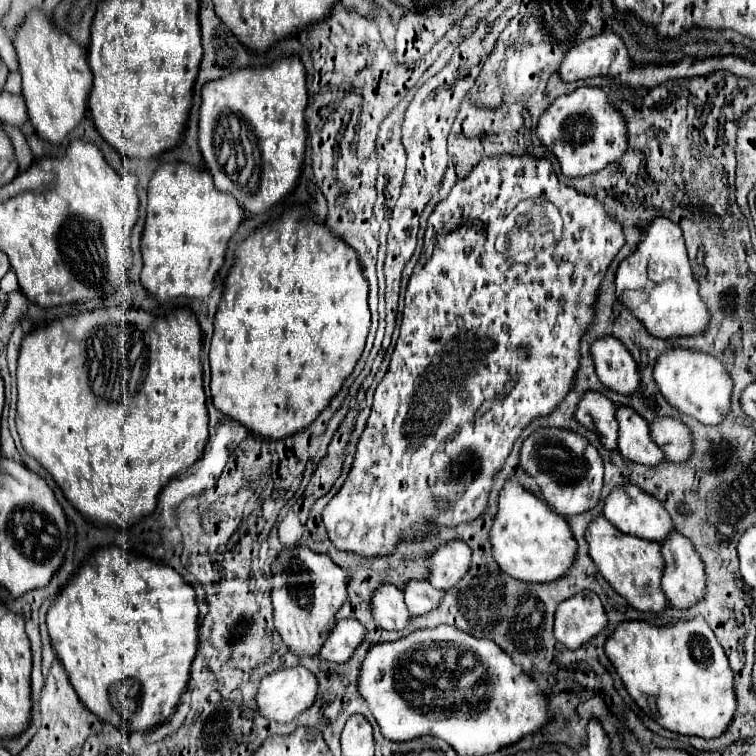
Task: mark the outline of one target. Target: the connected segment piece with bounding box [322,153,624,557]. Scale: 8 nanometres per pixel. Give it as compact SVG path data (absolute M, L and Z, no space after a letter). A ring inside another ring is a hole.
M524 153L520 157L516 155L496 155L496 157L484 157L478 167L462 181L452 187L446 199L442 199L436 209L432 211L428 219L428 229L424 237L424 251L420 265L414 267L414 273L408 281L406 289L406 307L402 313L402 327L400 337L394 347L390 367L384 375L384 379L378 383L374 393L372 411L366 423L366 429L362 431L354 461L350 467L350 473L340 487L340 491L330 499L330 503L322 511L322 519L328 531L330 541L340 551L354 551L360 555L380 555L390 553L394 549L394 543L398 543L412 527L428 527L428 525L458 525L466 521L474 521L486 507L486 497L490 491L490 481L494 473L500 469L500 465L506 461L508 453L512 451L512 443L520 437L522 429L536 417L548 415L556 409L556 405L566 397L576 367L578 367L578 343L586 327L592 323L592 305L596 299L596 293L600 289L604 271L624 245L624 233L620 223L608 215L602 203L598 203L594 196L578 193L572 187L564 187L558 176L554 175L552 165L544 159L534 159L530 153ZM524 201L538 201L538 209L518 209ZM442 487L462 487L462 493L456 499L444 501L438 495L438 489Z

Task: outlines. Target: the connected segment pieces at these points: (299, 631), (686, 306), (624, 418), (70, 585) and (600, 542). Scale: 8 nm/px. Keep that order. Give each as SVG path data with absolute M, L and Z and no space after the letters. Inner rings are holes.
M298 545L278 553L270 579L276 631L296 655L318 655L318 649L334 623L334 613L346 599L348 573L328 555Z
M656 217L654 221L650 221L644 229L642 229L642 239L636 245L636 249L620 263L618 271L616 271L616 279L614 279L616 291L642 291L648 299L636 307L636 311L632 311L632 315L636 315L636 319L640 319L644 323L644 327L650 331L650 335L654 337L684 337L684 335L696 335L700 331L704 331L704 327L708 325L708 311L698 295L698 287L696 287L696 279L692 275L690 263L688 263L688 255L686 255L686 245L684 245L684 237L682 237L682 229L672 223L666 217Z
M618 403L616 405L618 421L618 451L624 459L642 465L656 465L664 461L664 453L650 439L648 423L632 407Z
M120 547L98 549L78 573L70 577L50 605L46 623L52 647L62 661L72 687L100 721L114 723L124 729L124 733L132 733L152 729L174 713L174 707L180 703L180 695L186 689L190 663L198 645L198 607L194 597L196 593L190 583L186 583L170 565L148 557L126 559L126 553ZM130 703L136 705L136 711L122 715L124 707Z
M598 515L588 525L586 543L588 543L588 555L598 567L600 575L612 585L612 589L616 589L624 599L628 599L630 605L654 613L662 611L668 605L668 599L660 591L660 571L664 565L660 563L658 543L624 535L616 531L616 527L612 527L612 523L608 523L608 519L604 519L602 515Z

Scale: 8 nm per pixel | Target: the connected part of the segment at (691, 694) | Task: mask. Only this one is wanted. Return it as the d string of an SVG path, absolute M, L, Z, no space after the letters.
M704 617L654 625L642 619L620 621L604 651L634 703L660 727L712 739L724 733L736 709L732 669Z

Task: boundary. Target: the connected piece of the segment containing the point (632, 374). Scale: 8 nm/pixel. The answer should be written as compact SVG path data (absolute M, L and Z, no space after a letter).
M604 335L596 341L592 341L590 345L590 355L592 355L592 361L594 361L594 369L596 369L596 375L598 379L612 391L618 391L618 393L630 393L638 389L640 385L640 375L636 373L636 361L632 359L630 351L624 347L624 343L620 343L620 339L616 339L614 335Z

